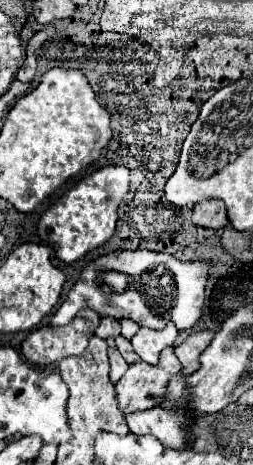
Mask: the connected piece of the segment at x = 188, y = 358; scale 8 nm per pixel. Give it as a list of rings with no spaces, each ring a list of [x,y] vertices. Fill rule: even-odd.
[[[203,330],[203,332],[189,334],[181,344],[175,346],[173,352],[175,352],[177,360],[181,362],[183,376],[189,376],[199,368],[199,356],[211,344],[211,338],[213,338],[213,332]]]

